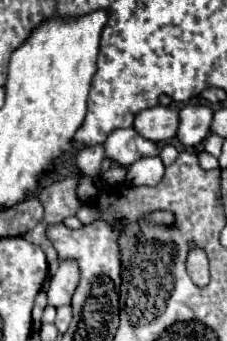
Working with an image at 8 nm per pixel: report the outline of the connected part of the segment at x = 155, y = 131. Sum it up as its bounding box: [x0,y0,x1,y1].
[133,105,179,143]

